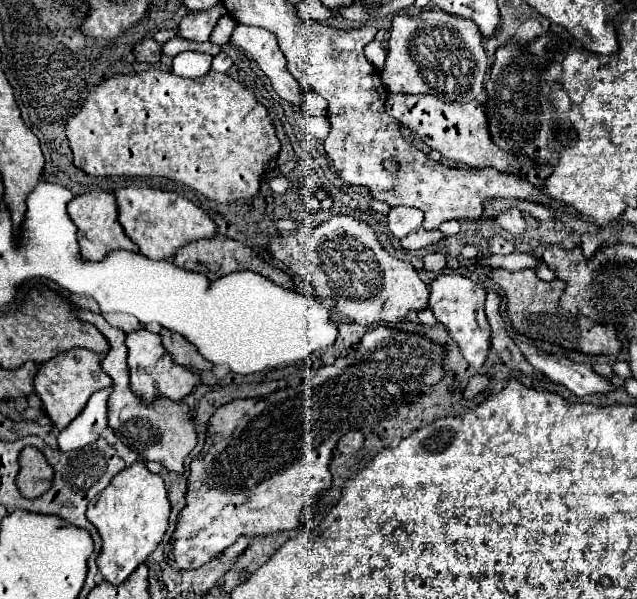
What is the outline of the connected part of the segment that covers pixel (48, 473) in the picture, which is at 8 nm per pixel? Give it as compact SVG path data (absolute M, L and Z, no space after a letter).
M25 447L19 455L19 473L17 473L17 489L21 495L35 499L43 495L53 481L53 469L47 459L35 447Z

